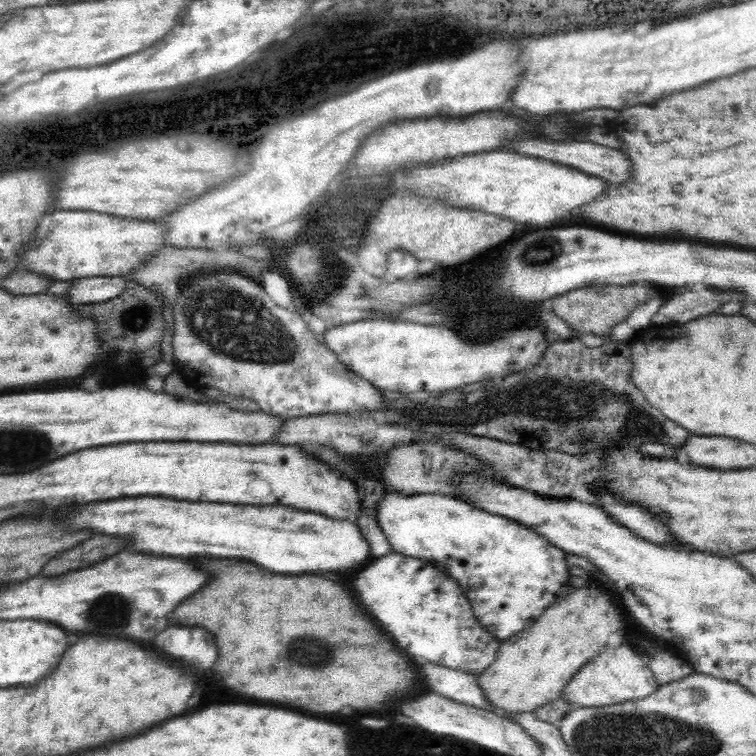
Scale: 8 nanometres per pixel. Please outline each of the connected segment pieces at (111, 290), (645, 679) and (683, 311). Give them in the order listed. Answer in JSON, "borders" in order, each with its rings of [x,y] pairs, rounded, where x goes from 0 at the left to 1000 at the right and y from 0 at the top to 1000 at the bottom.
{"borders":[[[[127,366],[99,370],[90,394],[103,405],[140,401],[161,392],[168,380],[167,366]]],[[[829,853],[799,856],[780,876],[772,877],[745,907],[739,923],[754,937],[804,934],[837,923],[852,923],[873,907],[852,870]]],[[[934,378],[913,381],[913,386],[905,384],[905,389],[884,393],[882,405],[866,413],[861,427],[878,430],[878,426],[902,426],[905,429],[946,413],[978,390],[980,386],[970,381],[963,384]]]]}

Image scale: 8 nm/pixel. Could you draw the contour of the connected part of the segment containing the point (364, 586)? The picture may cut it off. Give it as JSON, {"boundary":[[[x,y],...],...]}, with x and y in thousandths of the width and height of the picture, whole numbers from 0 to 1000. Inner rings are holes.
{"boundary":[[[526,731],[495,738],[466,759],[463,778],[542,870],[635,893],[659,865],[661,849],[631,821],[608,771],[566,742]]]}

